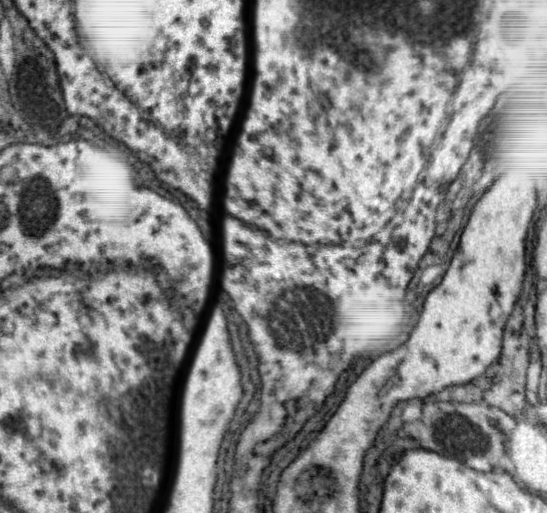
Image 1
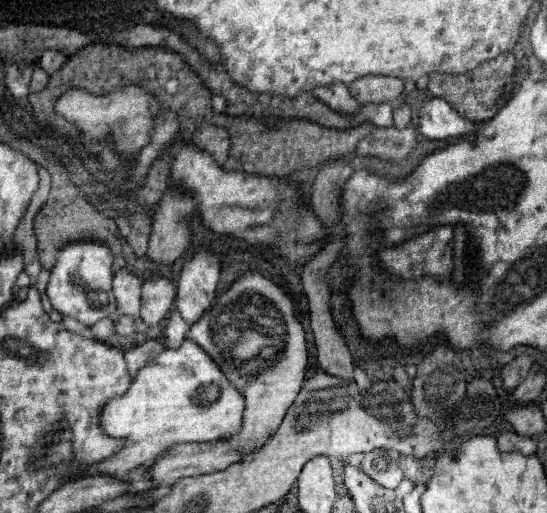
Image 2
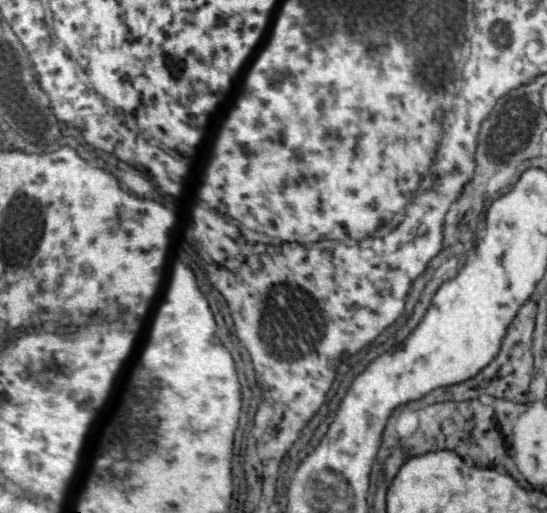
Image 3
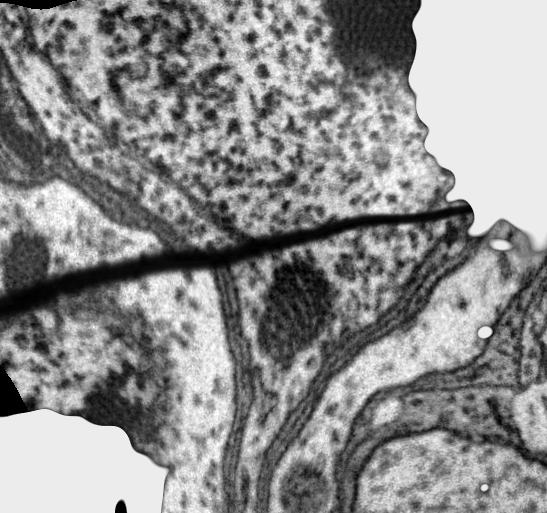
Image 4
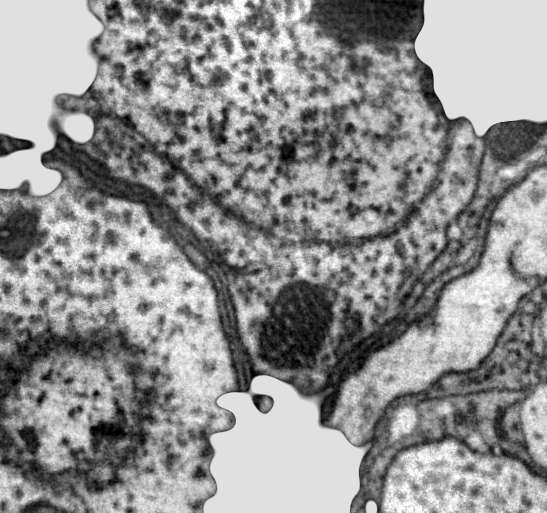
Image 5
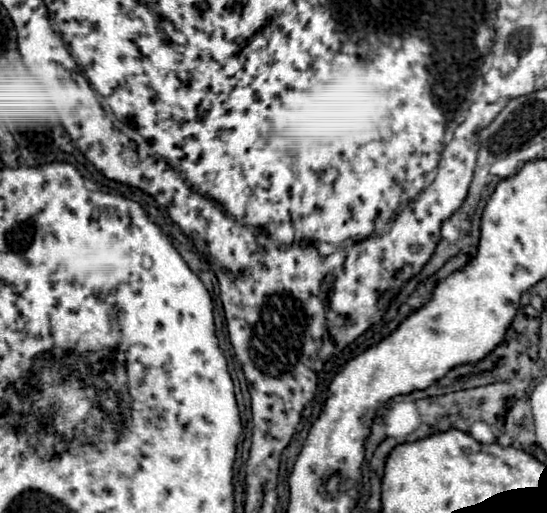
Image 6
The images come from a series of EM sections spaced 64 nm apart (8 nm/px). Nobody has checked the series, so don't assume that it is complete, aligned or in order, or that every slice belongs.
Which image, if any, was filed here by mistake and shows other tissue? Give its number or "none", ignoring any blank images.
2

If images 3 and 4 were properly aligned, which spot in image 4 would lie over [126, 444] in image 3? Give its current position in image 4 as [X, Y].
[150, 447]

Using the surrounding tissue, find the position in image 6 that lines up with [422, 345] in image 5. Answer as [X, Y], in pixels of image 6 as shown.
[419, 347]

